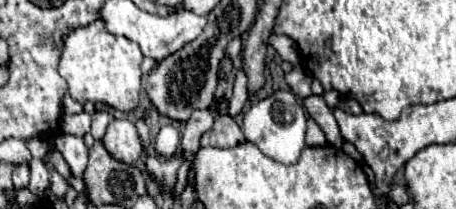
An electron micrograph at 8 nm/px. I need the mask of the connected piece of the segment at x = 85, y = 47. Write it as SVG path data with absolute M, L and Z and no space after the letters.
M99 18L87 28L79 28L67 36L59 62L59 74L67 80L73 100L81 104L103 102L115 110L131 112L139 104L141 60L143 54L139 46L125 36L109 34L105 30L105 22Z

